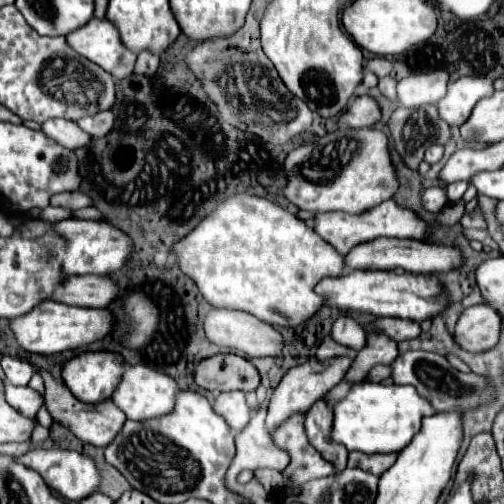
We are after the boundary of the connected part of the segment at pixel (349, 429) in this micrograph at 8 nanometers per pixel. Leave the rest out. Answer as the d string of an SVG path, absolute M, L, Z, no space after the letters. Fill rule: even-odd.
M355 383L349 393L335 403L331 439L345 445L349 451L363 453L393 453L409 445L413 435L421 429L423 415L435 413L411 385L383 385L383 383Z

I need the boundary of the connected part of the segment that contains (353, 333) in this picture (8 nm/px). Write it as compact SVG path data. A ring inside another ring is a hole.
M339 317L333 325L331 337L333 337L333 341L337 341L341 345L347 345L355 351L361 351L367 343L367 337L363 333L365 333L363 327L357 325L351 317Z

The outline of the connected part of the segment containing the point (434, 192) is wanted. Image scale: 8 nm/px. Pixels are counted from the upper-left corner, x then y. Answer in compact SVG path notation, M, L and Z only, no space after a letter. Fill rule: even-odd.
M427 187L421 195L421 205L429 211L429 213L439 213L443 209L443 205L447 203L447 195L443 189L439 187Z

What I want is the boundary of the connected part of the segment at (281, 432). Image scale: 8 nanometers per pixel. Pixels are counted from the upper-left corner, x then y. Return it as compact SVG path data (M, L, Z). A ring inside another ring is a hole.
M301 415L287 419L281 427L277 427L273 431L271 437L279 447L287 449L289 455L291 455L291 463L283 473L287 483L303 485L303 481L309 481L309 479L315 479L315 477L329 477L329 475L339 473L335 469L335 465L325 461L323 455L317 453L309 445L309 441L305 437Z

